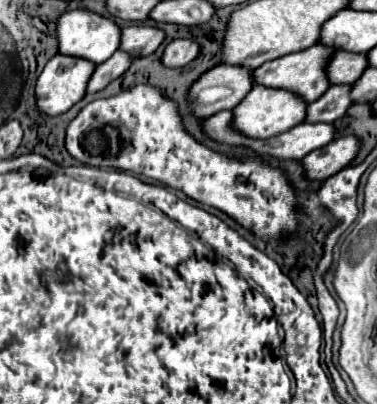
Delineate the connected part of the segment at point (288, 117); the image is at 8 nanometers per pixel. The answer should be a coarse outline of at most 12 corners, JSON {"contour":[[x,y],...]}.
{"contour":[[253,86],[231,110],[247,138],[301,124],[307,104],[287,90]]}

